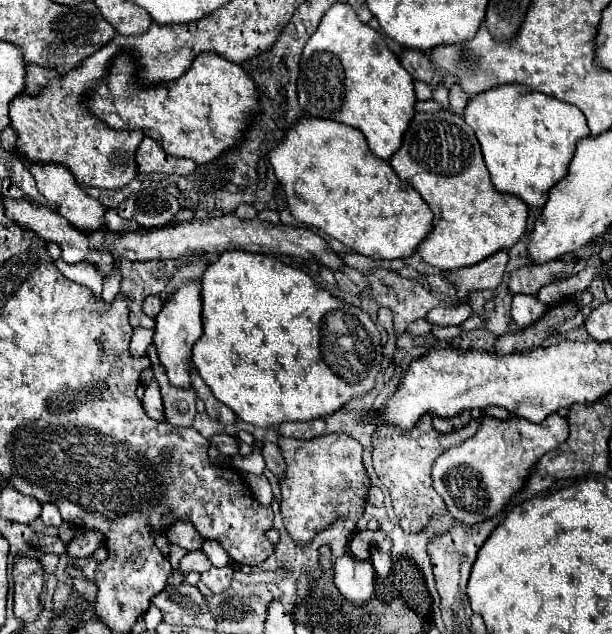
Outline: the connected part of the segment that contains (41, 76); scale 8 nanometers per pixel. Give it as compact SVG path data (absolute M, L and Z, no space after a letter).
M30 64L30 72L26 76L26 92L30 95L38 94L52 78L58 78L60 74L52 70L42 70L36 64Z

